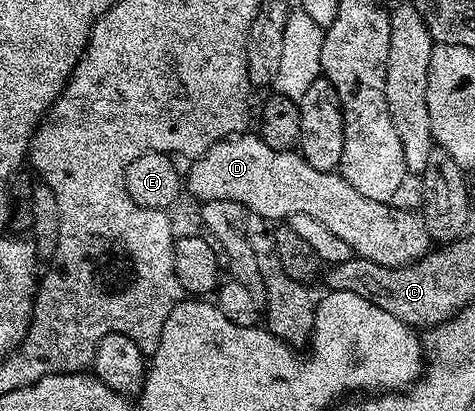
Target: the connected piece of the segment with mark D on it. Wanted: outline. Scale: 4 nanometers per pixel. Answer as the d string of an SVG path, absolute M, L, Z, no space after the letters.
M237 134L227 140L219 140L210 150L199 153L192 164L192 169L186 172L186 192L196 199L196 202L205 200L229 200L238 202L253 216L262 216L269 222L287 221L294 214L310 214L310 218L322 222L326 230L338 234L346 246L362 260L378 262L378 266L387 268L404 268L421 260L433 247L434 241L428 237L424 229L424 221L415 211L407 212L404 208L392 208L391 203L374 202L374 198L366 198L346 182L339 171L323 172L314 170L310 162L306 162L299 151L279 152L270 150L266 142L262 142L259 135Z

